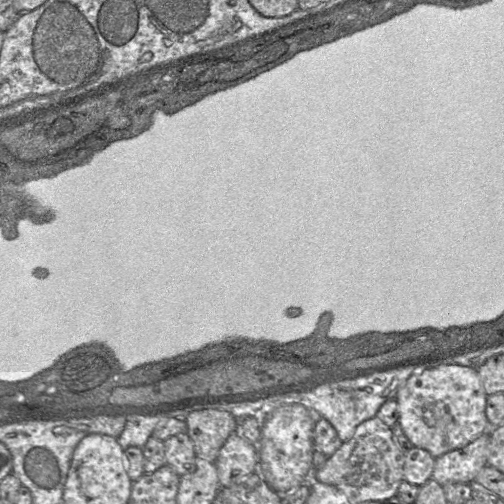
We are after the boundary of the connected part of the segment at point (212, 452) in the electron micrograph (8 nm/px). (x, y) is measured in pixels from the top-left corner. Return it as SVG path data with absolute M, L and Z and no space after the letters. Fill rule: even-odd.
M217 409L192 411L186 418L186 424L196 456L210 462L216 462L224 443L237 430L236 418Z

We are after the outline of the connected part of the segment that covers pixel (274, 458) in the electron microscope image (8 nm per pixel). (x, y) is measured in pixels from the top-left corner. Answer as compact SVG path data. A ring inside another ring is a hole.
M300 404L280 406L266 418L261 430L258 472L277 493L288 494L313 480L314 427L320 418Z

